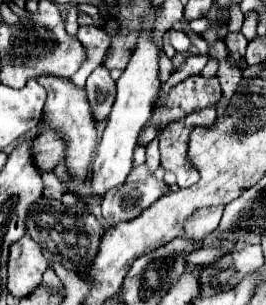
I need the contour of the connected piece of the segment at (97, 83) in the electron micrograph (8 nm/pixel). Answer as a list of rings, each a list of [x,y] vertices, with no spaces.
[[[104,65],[96,67],[88,81],[86,81],[86,91],[90,95],[90,105],[92,105],[92,111],[94,111],[94,119],[106,119],[110,115],[110,107],[114,103],[114,91],[116,91],[116,85],[114,81],[110,79],[110,73]]]

